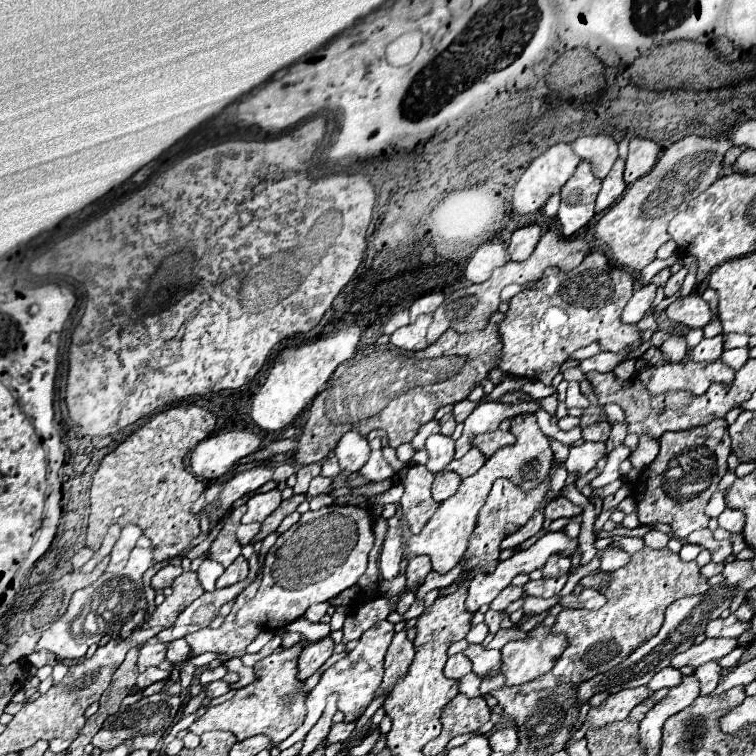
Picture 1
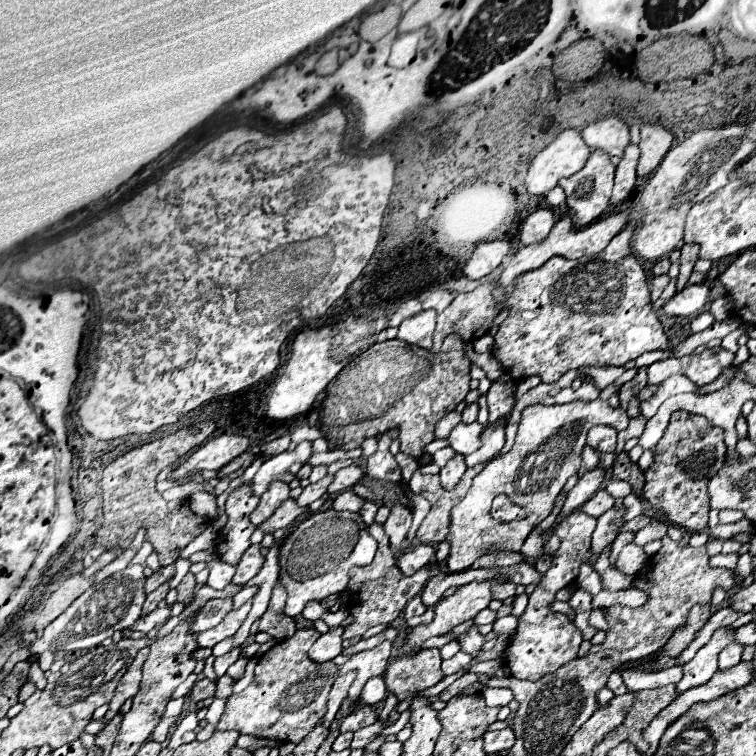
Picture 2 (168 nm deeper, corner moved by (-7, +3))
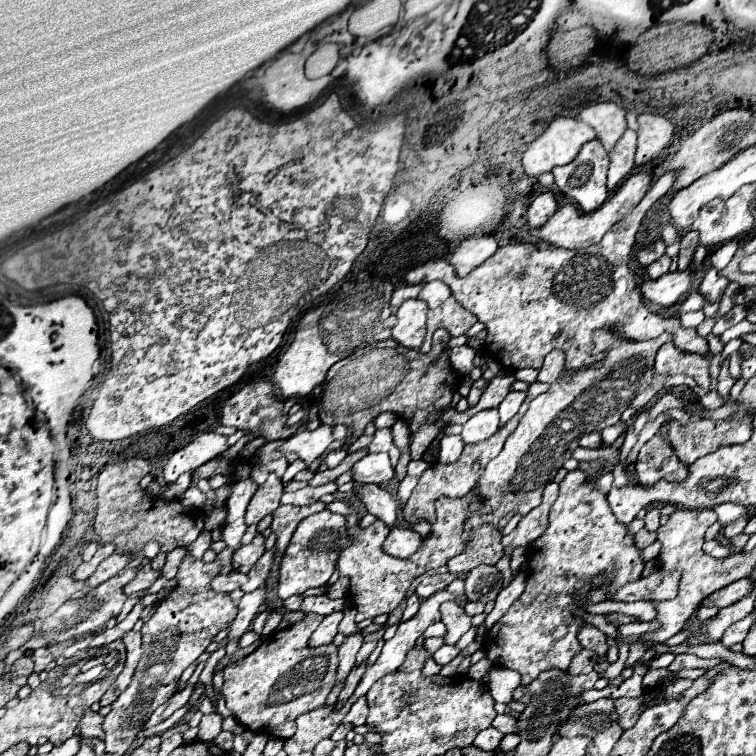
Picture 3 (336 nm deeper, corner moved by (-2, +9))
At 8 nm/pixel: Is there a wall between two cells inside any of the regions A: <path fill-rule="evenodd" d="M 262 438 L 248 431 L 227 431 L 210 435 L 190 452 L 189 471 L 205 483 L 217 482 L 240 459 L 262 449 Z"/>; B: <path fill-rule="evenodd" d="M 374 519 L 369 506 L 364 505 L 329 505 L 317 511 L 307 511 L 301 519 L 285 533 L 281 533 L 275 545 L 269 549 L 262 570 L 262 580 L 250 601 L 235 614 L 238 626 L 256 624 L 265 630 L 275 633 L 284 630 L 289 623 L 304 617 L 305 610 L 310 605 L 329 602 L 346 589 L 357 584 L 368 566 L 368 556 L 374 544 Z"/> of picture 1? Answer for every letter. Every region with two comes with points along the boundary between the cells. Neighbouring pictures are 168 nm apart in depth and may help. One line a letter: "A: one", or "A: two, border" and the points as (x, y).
A: one
B: one

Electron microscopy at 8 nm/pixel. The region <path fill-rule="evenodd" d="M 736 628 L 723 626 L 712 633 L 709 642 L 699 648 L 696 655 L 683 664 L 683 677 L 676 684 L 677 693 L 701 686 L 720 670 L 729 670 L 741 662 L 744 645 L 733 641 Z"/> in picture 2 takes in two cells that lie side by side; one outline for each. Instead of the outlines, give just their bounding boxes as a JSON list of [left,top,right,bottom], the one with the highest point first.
[[676,626,736,693],[718,641,744,670]]

